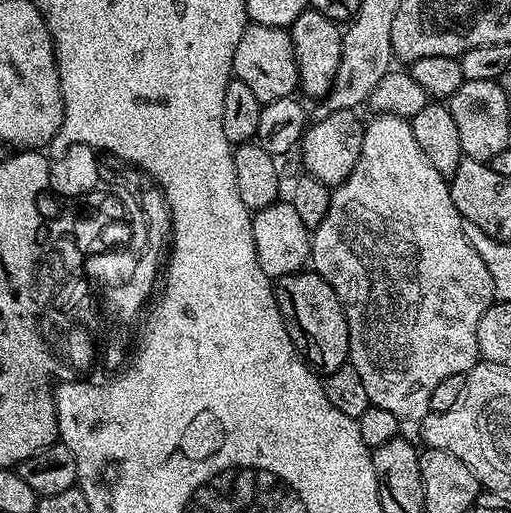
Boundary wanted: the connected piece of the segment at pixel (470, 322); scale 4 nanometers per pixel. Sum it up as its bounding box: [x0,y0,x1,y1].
[311,115,494,421]

